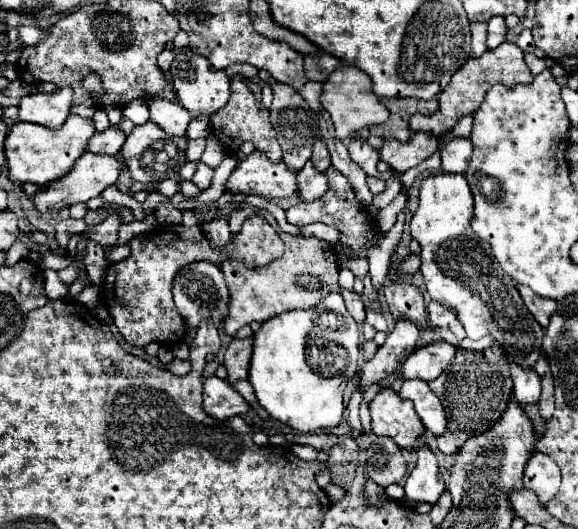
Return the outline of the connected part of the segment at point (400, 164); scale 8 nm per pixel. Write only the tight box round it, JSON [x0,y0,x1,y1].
[380,133,438,173]

